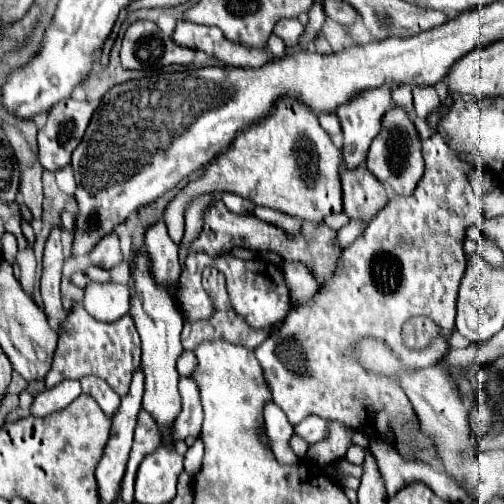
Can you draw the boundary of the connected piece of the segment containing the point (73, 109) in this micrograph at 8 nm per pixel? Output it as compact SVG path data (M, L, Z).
M71 98L57 102L57 106L49 110L49 118L37 134L43 168L55 172L69 164L71 152L81 142L93 110L95 108L89 102L77 102Z

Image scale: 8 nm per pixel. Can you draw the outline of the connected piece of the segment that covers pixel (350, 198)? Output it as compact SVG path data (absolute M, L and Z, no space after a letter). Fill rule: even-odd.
M345 164L339 170L341 188L343 188L343 210L349 218L371 220L385 204L387 190L369 174L365 166L357 166L357 170L345 170Z

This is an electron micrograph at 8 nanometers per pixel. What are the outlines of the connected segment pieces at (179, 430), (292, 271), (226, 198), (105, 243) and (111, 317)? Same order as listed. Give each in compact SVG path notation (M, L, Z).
M181 376L181 398L183 398L183 410L177 416L177 422L173 422L173 438L185 440L187 436L199 436L201 432L201 396L197 390L197 382L193 382L193 376Z
M299 262L283 264L283 274L289 290L293 290L293 306L304 305L318 291L316 278Z
M229 192L221 194L221 200L225 202L225 206L227 206L231 212L237 212L237 214L249 214L249 212L253 212L253 208L255 208L253 202L245 200L245 198L237 196L237 194L229 194Z
M115 232L107 234L93 250L91 250L91 262L95 266L101 266L105 270L111 270L115 268L117 264L123 262L123 254L121 254L121 248L119 248L119 238Z
M89 282L83 304L93 318L115 322L129 312L129 286L115 282Z

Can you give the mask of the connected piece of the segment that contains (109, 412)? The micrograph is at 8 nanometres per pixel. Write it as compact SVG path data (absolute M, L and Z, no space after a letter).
M97 376L81 378L81 388L85 394L95 398L95 402L101 406L105 416L113 418L113 414L117 412L117 406L119 406L119 396L111 390L111 386L105 380L101 380Z

